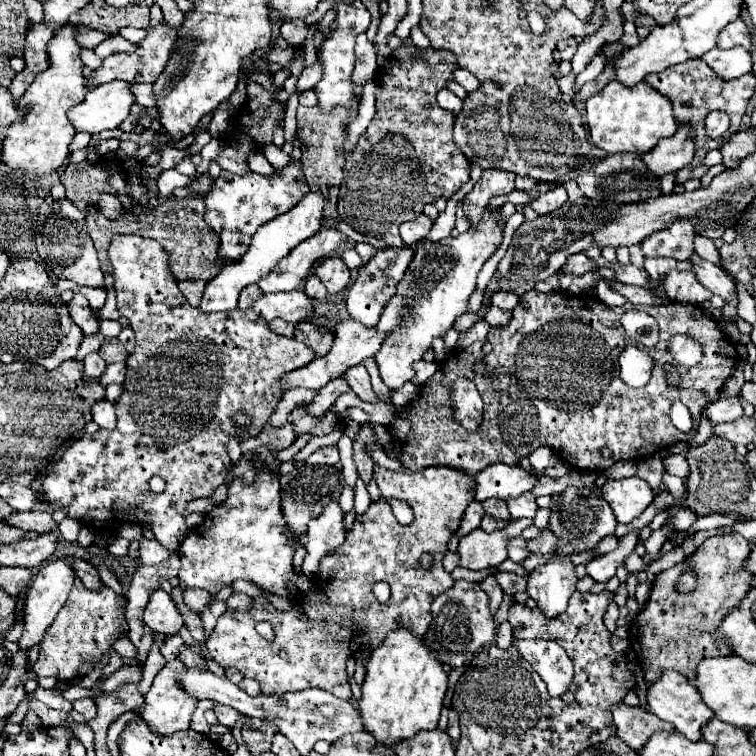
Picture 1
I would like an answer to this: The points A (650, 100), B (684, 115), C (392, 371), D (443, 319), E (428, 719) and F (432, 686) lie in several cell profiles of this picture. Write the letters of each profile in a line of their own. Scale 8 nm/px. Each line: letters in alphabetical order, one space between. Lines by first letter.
A
B
C D
E F

